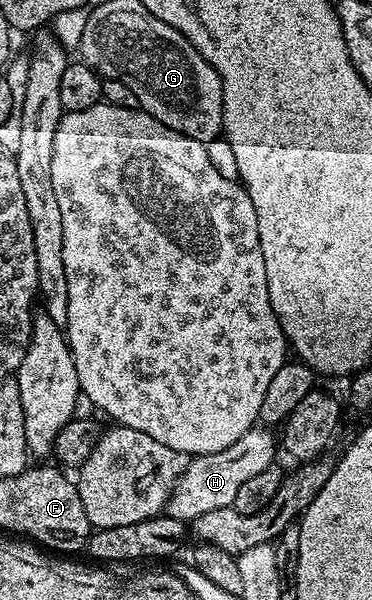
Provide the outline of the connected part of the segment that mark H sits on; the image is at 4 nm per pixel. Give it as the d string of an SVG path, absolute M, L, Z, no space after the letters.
M253 426L249 432L242 434L242 438L238 438L238 442L234 442L234 446L214 454L191 457L170 494L166 505L167 515L191 522L202 518L202 514L210 514L210 510L233 507L238 498L238 490L247 480L277 463L278 440L268 432L271 431L267 427Z

